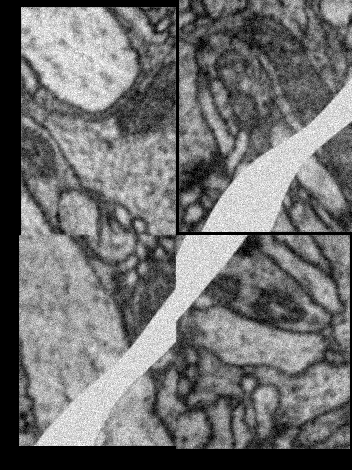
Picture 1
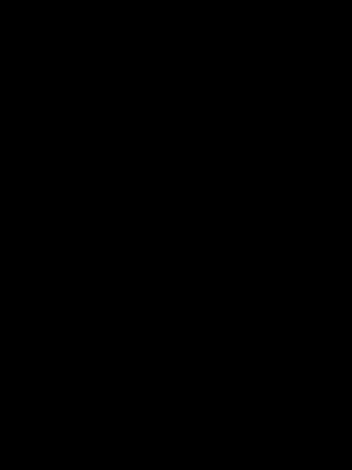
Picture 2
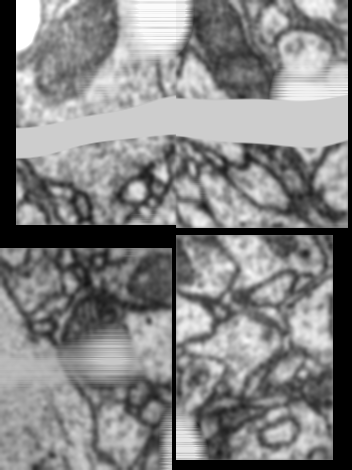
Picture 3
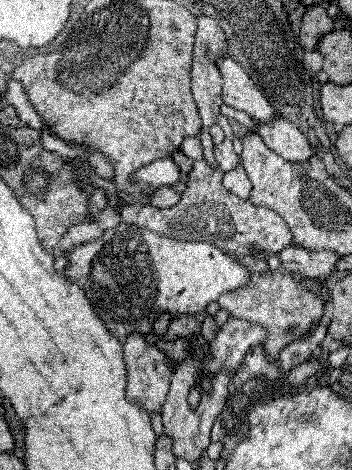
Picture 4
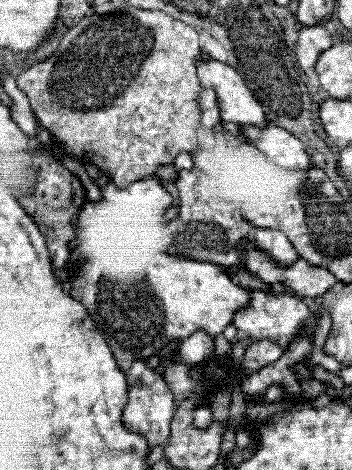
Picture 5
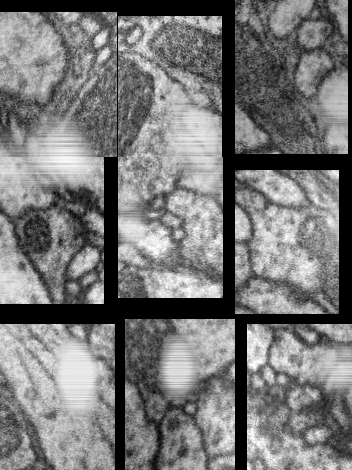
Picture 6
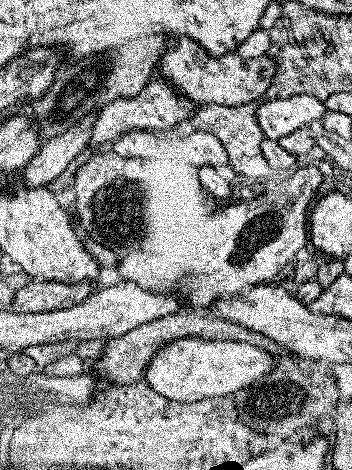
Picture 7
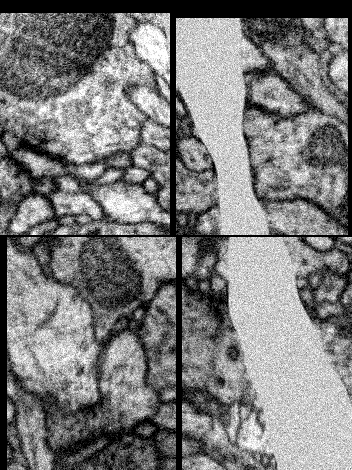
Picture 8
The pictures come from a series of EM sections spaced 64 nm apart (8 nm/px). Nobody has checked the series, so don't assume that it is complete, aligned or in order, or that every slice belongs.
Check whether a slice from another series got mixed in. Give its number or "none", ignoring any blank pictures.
7

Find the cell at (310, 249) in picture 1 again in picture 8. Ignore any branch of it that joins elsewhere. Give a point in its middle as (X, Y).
(153, 134)

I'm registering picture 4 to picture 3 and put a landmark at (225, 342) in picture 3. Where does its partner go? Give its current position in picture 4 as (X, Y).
(265, 305)

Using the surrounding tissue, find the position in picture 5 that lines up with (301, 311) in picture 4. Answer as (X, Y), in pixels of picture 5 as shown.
(306, 330)

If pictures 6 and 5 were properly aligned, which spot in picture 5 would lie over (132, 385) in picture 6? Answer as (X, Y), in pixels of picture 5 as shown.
(100, 337)

